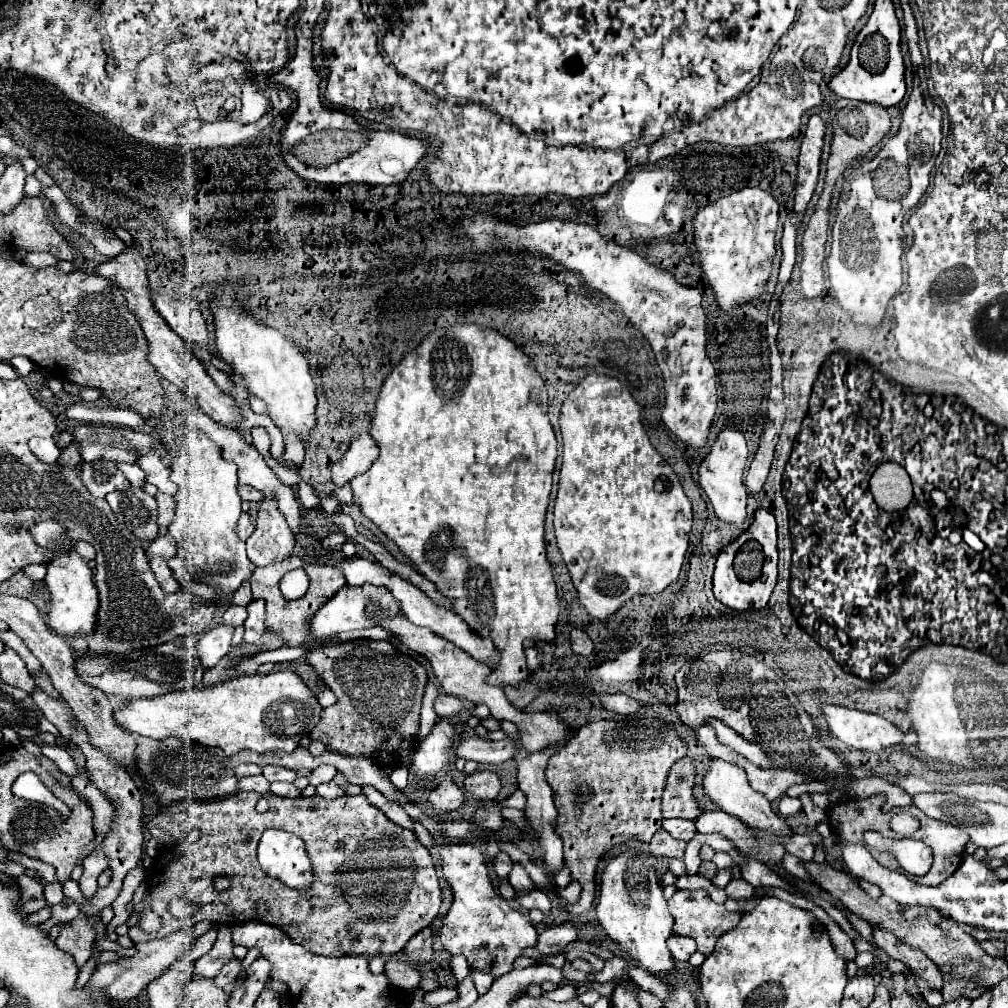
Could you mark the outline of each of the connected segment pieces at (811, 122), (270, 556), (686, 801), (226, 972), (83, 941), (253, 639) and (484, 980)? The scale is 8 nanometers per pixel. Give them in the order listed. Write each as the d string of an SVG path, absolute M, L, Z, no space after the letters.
M810 116L804 132L804 140L800 146L798 156L798 174L796 174L796 196L794 196L794 212L802 214L812 192L818 182L818 164L820 164L820 150L824 144L824 122L820 116Z
M264 496L258 502L256 514L256 530L246 540L248 558L256 564L274 564L292 554L294 548L294 534L290 526L286 526L286 518L282 512L274 508L274 496Z
M680 758L666 780L664 798L662 798L662 816L664 818L696 818L702 810L692 796L694 786L694 768L690 764L690 758Z
M232 958L232 960L220 970L220 974L214 978L214 984L218 984L218 986L226 986L226 984L234 982L234 980L238 978L240 972L242 972L242 960Z
M80 912L80 916L68 924L68 928L64 928L56 940L56 946L70 954L76 962L78 968L82 968L86 964L86 960L92 954L92 942L94 942L94 926L88 920L86 912Z
M252 600L246 608L248 608L248 618L244 622L244 640L254 644L256 648L264 648L264 650L274 650L274 648L280 648L284 646L282 638L280 636L270 636L266 632L266 626L264 626L264 606L262 600Z
M470 970L470 976L472 976L474 986L476 986L476 990L478 990L480 994L486 994L486 992L490 990L490 986L492 986L492 976L490 976L490 972Z

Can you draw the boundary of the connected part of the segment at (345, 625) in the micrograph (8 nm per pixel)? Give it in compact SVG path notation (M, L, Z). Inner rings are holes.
M350 584L342 586L332 600L328 600L312 618L310 622L310 630L314 638L326 638L326 636L334 636L340 632L348 632L348 630L362 630L362 628L372 628L378 626L382 620L390 618L390 616L398 616L402 614L402 610L398 608L398 602L385 587L376 587L372 584L362 584L362 588L350 588ZM368 606L376 606L374 616L368 616L366 608Z

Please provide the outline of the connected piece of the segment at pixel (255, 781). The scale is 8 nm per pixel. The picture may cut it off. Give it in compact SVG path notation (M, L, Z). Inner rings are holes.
M260 774L260 776L250 776L250 778L242 778L238 782L240 790L254 790L260 794L266 794L270 790L270 782Z

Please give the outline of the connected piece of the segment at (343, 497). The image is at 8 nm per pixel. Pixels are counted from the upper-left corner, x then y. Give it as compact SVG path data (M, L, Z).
M344 484L344 486L336 486L330 494L332 498L336 498L338 502L342 504L350 504L352 502L352 490L350 490L350 484Z

